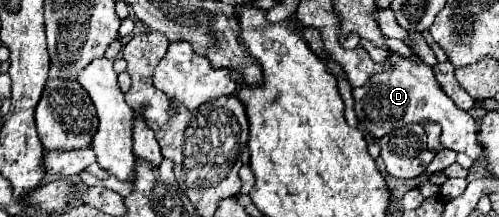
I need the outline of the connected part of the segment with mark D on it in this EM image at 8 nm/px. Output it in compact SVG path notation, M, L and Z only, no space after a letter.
M398 53L392 55L394 69L384 71L378 75L372 75L370 83L364 87L358 87L352 91L354 95L354 109L362 125L370 131L370 135L376 137L376 141L394 129L394 125L408 125L408 123L424 123L424 121L436 121L442 125L442 145L448 149L454 149L456 153L464 153L472 157L472 161L480 161L482 157L482 145L478 141L478 129L468 111L462 111L442 93L442 87L438 85L432 67L426 63L412 63L406 57L400 57Z

